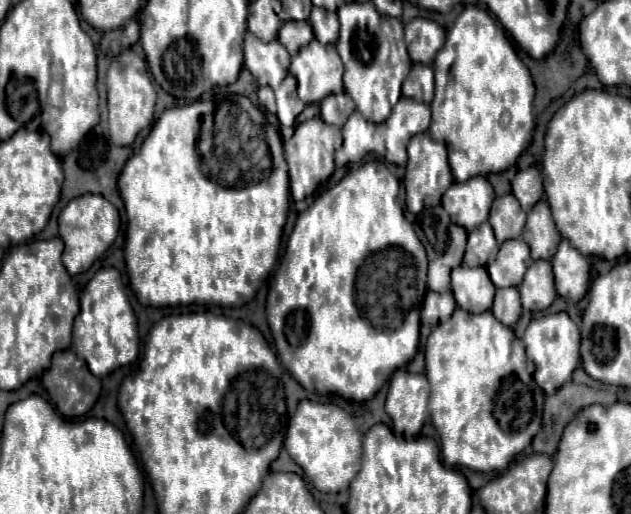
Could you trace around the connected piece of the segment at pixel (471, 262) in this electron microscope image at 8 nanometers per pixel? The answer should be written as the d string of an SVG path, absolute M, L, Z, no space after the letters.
M485 222L485 226L479 226L475 232L469 234L463 264L465 266L487 266L489 256L495 248L497 248L497 242L495 242L493 228L489 226L489 222Z

